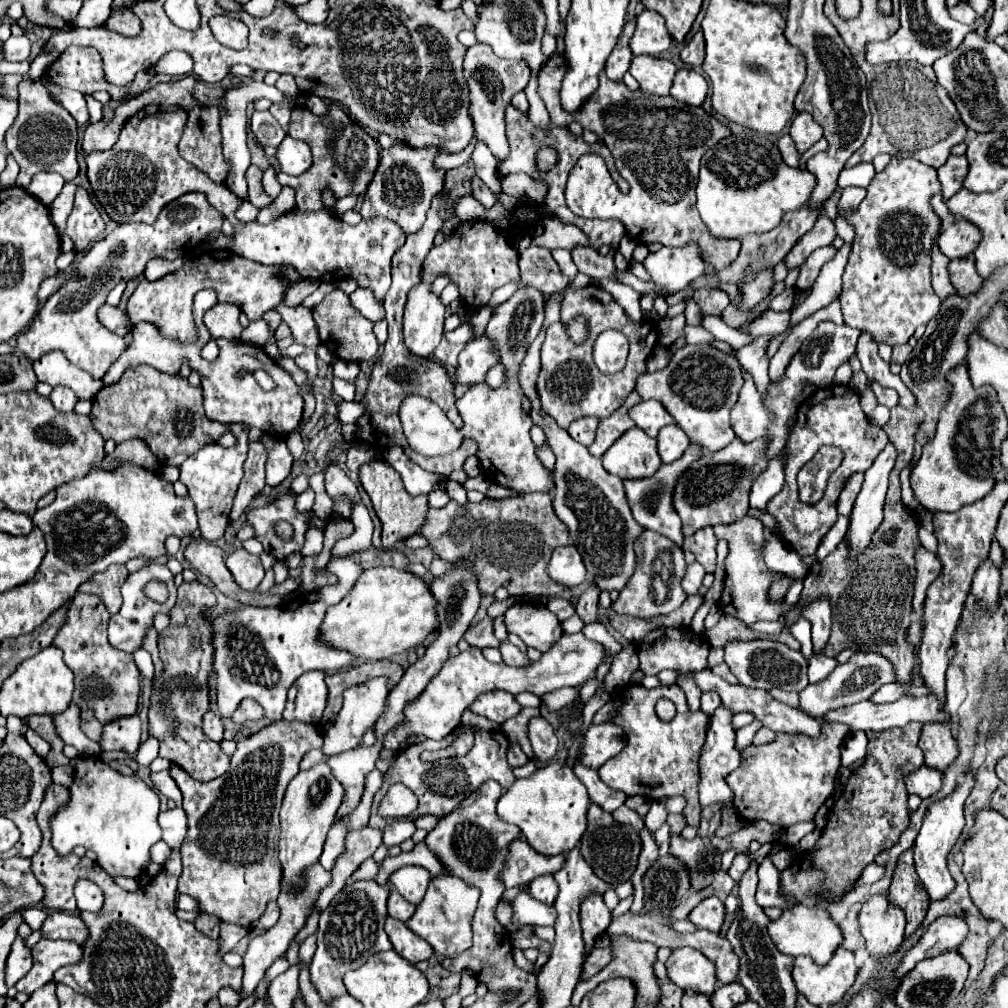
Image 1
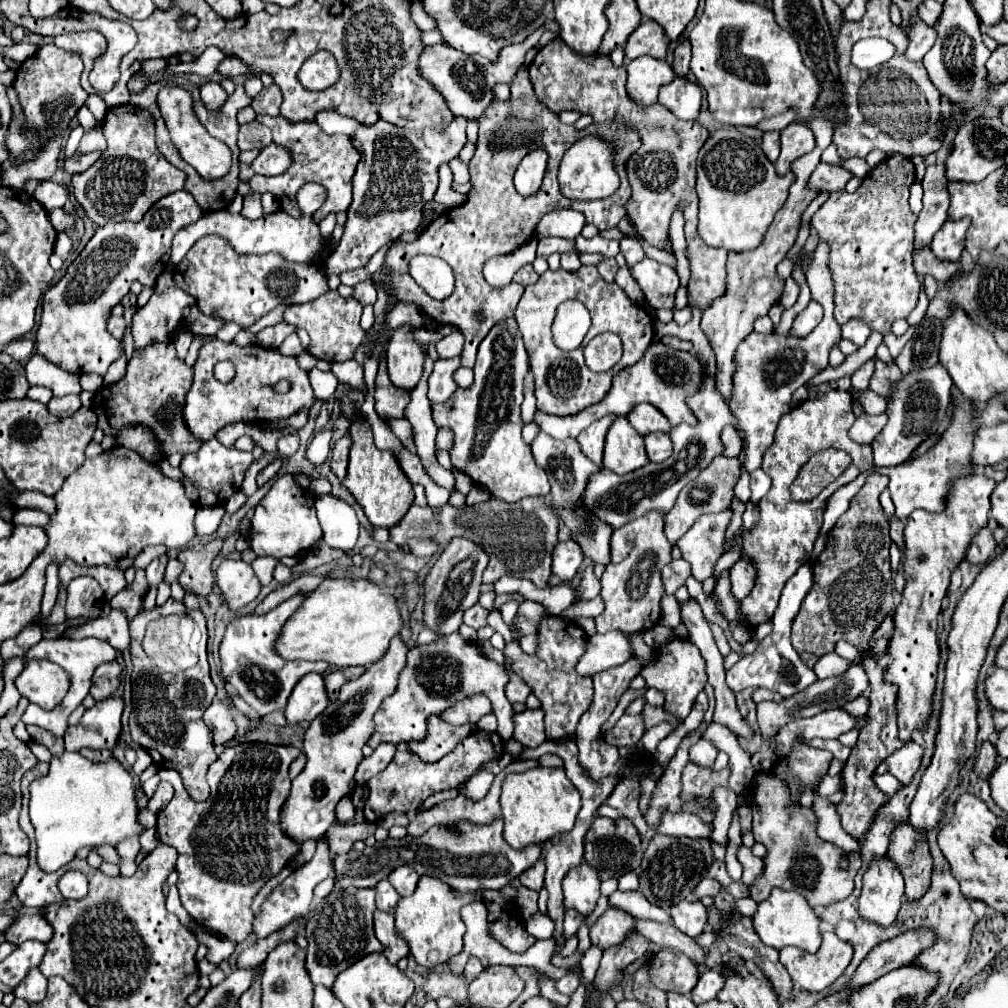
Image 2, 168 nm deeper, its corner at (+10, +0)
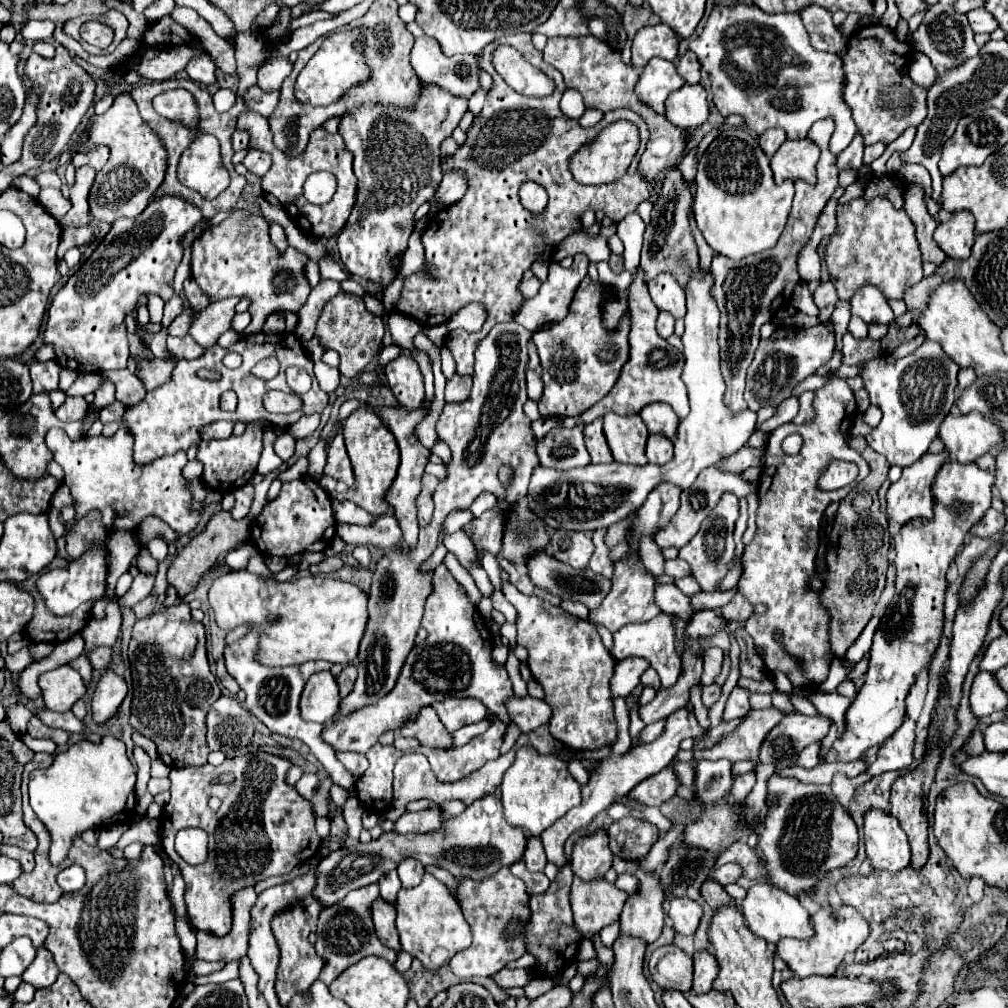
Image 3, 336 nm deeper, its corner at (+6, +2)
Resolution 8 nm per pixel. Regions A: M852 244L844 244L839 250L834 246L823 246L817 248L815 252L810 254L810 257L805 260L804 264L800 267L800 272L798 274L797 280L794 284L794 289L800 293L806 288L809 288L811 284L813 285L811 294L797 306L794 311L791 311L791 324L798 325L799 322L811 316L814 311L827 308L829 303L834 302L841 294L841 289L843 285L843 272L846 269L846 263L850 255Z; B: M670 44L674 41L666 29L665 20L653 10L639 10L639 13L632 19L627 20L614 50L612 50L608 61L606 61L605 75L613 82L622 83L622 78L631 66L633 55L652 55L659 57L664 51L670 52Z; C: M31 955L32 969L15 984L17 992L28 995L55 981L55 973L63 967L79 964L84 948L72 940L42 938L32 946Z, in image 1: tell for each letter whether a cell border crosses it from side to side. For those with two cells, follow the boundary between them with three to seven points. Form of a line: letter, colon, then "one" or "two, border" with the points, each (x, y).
A: two, border (838, 250), (819, 270), (812, 283)
B: two, border (635, 17), (634, 28), (629, 39), (629, 48), (632, 55)
C: one

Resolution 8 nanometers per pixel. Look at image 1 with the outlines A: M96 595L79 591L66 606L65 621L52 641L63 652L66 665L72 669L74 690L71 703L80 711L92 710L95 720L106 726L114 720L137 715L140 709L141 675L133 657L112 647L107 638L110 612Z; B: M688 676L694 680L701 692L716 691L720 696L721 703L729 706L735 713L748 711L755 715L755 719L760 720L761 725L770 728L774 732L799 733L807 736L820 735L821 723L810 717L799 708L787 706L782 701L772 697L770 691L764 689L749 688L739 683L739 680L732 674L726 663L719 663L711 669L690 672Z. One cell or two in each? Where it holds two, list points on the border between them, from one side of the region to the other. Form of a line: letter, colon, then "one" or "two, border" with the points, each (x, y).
A: one
B: two, border (711, 669), (714, 674), (720, 675), (729, 683), (739, 683)

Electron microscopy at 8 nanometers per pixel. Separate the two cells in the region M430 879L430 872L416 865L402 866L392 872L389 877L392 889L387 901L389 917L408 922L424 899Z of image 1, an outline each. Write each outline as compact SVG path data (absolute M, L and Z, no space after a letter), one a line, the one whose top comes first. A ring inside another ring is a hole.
M402 866L392 872L389 883L409 904L418 906L424 899L427 886L432 879L430 872L421 866Z
M393 890L390 891L390 895L387 901L387 910L389 917L396 918L401 922L408 922L410 917L414 915L416 906L409 904L405 898L400 896L399 892Z

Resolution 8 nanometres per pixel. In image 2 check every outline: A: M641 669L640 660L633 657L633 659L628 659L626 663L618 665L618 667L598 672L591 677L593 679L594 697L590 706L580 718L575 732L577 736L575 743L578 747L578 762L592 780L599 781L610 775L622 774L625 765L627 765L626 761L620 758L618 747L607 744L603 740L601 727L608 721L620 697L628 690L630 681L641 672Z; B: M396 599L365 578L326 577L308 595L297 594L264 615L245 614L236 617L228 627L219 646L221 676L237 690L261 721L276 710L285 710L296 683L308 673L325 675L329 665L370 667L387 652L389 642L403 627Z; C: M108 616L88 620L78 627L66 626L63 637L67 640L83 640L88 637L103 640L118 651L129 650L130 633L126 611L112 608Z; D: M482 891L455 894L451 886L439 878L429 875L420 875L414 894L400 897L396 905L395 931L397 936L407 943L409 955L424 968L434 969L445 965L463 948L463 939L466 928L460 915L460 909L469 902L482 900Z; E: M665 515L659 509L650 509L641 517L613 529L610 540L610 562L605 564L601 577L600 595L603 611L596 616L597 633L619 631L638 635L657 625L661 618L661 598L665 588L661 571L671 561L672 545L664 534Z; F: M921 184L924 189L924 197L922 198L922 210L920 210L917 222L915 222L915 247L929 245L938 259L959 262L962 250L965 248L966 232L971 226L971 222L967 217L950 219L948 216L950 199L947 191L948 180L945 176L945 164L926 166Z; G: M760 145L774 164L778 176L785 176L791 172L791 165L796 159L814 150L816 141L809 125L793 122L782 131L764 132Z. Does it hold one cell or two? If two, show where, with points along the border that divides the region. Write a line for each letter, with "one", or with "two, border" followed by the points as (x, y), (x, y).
A: one
B: two, border (304, 596), (285, 620), (273, 649), (287, 660), (323, 660), (328, 665)
C: one
D: one
E: one
F: two, border (949, 217), (933, 234), (930, 245)
G: two, border (781, 131), (780, 151), (772, 162)

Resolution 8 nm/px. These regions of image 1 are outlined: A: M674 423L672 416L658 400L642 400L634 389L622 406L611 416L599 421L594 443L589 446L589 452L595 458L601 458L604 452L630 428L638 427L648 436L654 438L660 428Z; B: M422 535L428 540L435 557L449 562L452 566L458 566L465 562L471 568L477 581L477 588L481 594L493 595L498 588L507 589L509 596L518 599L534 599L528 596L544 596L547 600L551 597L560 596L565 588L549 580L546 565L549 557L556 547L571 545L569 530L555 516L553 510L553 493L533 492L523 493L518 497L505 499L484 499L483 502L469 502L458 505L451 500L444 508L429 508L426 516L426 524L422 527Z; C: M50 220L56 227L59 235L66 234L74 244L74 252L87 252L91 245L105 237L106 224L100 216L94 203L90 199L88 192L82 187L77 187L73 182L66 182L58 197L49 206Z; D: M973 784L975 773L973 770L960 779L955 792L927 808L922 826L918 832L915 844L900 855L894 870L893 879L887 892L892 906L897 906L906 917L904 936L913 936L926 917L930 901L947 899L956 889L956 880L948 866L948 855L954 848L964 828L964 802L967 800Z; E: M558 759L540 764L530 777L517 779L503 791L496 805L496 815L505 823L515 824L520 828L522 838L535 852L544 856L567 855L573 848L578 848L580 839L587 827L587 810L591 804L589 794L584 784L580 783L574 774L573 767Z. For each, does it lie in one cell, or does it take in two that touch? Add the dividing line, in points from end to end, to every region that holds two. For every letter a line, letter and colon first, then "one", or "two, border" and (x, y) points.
A: two, border (641, 401), (638, 401), (627, 412), (627, 415), (636, 426)
B: one
C: two, border (77, 187), (72, 207), (64, 225), (65, 233)
D: two, border (912, 849), (915, 874), (930, 900)
E: one

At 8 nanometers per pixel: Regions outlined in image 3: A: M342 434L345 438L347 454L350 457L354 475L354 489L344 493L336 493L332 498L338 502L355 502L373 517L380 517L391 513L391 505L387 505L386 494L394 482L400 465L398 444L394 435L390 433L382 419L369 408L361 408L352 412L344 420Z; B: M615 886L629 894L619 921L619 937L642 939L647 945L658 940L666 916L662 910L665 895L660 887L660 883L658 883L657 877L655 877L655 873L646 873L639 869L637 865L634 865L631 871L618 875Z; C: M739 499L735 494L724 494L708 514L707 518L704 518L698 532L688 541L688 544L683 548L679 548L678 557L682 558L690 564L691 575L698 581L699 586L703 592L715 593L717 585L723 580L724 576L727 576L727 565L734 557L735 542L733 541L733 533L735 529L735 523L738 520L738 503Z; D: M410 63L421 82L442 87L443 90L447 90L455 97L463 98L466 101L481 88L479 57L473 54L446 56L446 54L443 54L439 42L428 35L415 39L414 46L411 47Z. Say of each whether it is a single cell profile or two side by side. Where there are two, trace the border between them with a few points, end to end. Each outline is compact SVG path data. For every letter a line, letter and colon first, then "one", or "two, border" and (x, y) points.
A: one
B: two, border (631, 870), (638, 881), (638, 889), (629, 895)
C: one
D: one

